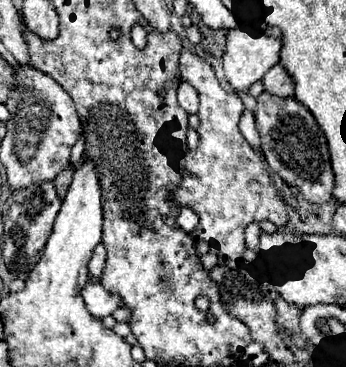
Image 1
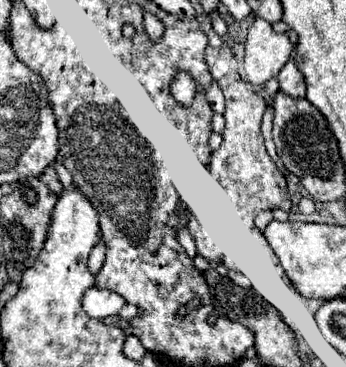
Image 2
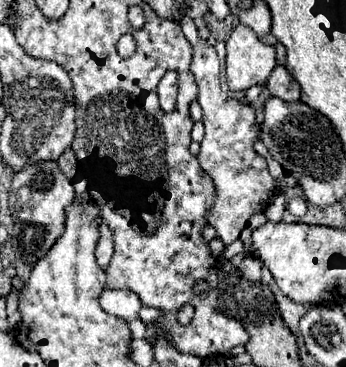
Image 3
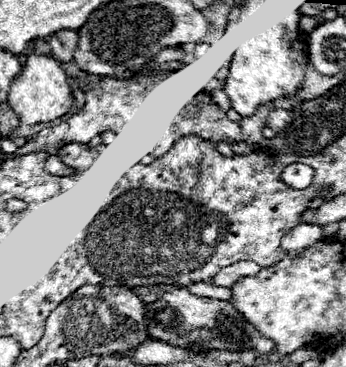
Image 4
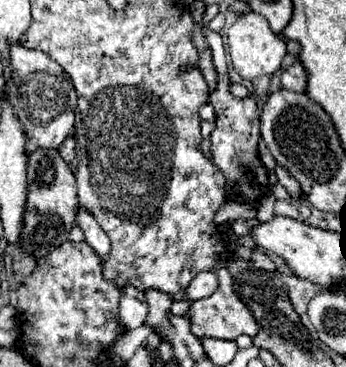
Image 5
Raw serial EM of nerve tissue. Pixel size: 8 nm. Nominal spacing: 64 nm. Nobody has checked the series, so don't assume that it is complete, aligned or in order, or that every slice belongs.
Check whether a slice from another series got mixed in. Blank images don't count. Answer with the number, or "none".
none

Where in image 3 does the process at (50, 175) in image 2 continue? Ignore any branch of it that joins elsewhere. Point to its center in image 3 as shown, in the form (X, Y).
(67, 163)

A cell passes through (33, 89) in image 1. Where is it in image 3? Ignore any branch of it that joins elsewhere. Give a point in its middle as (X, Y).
(39, 127)

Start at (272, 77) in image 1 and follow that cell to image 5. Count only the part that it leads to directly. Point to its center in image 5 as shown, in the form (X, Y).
(295, 79)

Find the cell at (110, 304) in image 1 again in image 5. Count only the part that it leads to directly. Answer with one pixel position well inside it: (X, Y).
(133, 307)

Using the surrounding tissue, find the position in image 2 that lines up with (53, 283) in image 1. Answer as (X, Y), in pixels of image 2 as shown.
(49, 286)

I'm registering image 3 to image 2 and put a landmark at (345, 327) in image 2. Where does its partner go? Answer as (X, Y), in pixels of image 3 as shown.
(324, 339)

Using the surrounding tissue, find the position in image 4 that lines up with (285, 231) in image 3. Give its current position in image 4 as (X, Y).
(240, 79)

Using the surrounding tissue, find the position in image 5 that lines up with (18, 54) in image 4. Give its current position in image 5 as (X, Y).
(283, 30)

